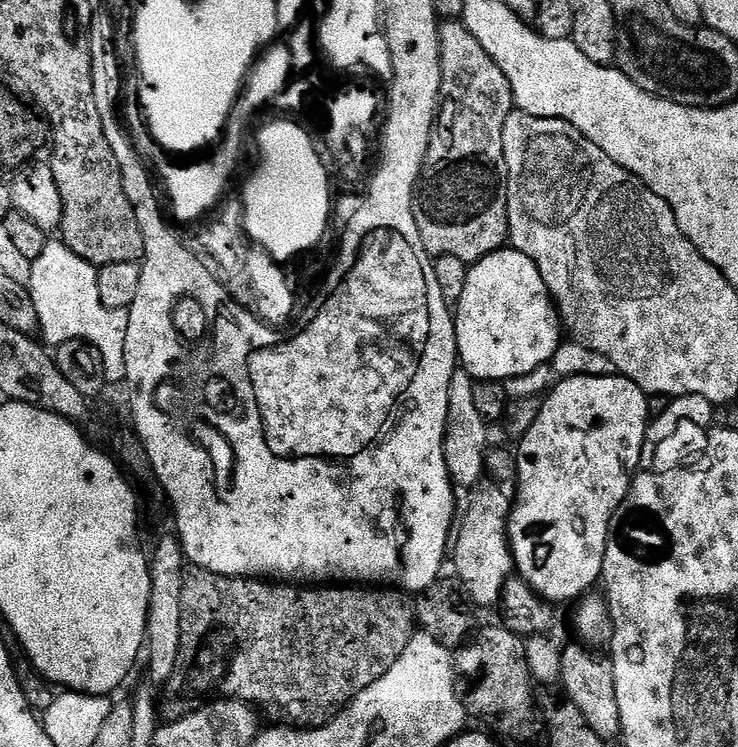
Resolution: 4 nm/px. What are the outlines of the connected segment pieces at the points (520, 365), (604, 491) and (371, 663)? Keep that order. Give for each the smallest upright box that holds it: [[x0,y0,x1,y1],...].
[[454,246,562,381],[508,374,650,602],[167,567,418,728]]

